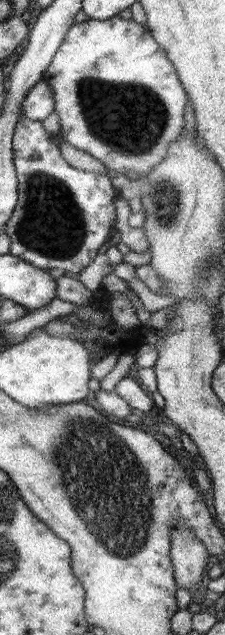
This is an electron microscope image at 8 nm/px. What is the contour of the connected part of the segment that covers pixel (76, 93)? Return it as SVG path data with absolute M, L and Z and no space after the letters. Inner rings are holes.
M115 16L108 20L74 22L44 70L43 80L52 89L60 130L59 139L101 161L116 173L134 171L142 175L158 165L166 147L183 133L186 93L178 75L144 26Z

